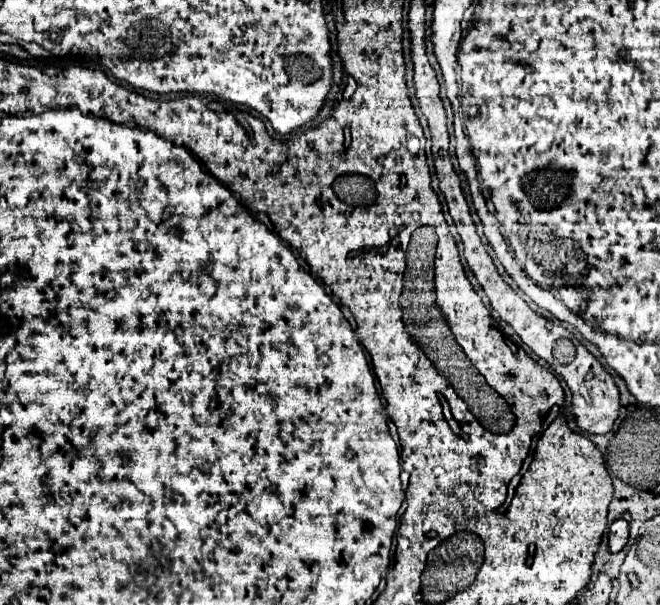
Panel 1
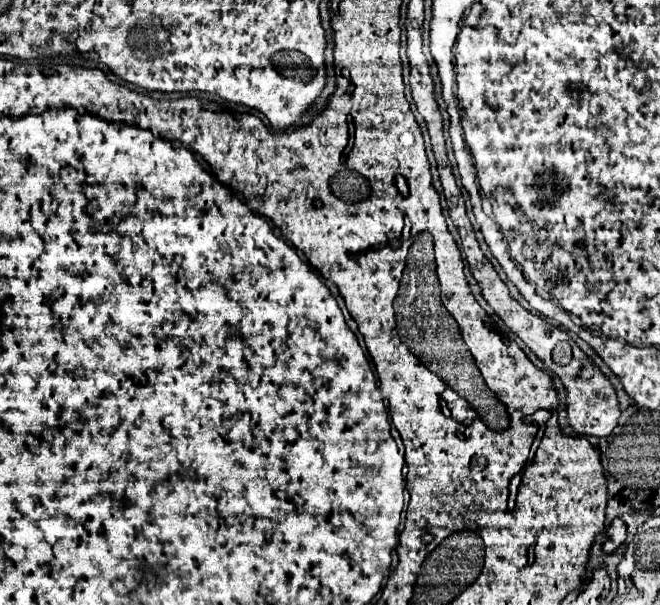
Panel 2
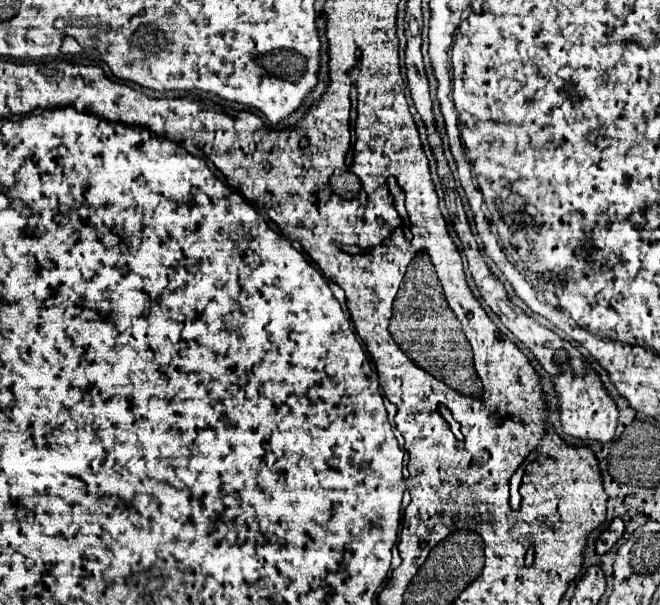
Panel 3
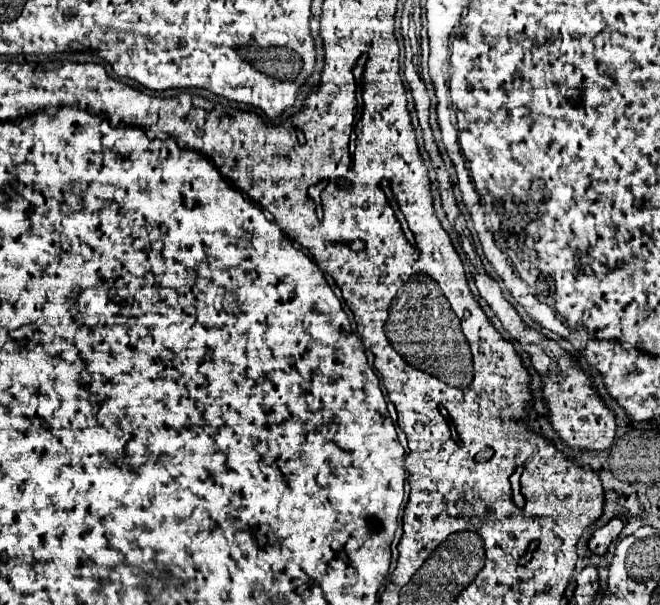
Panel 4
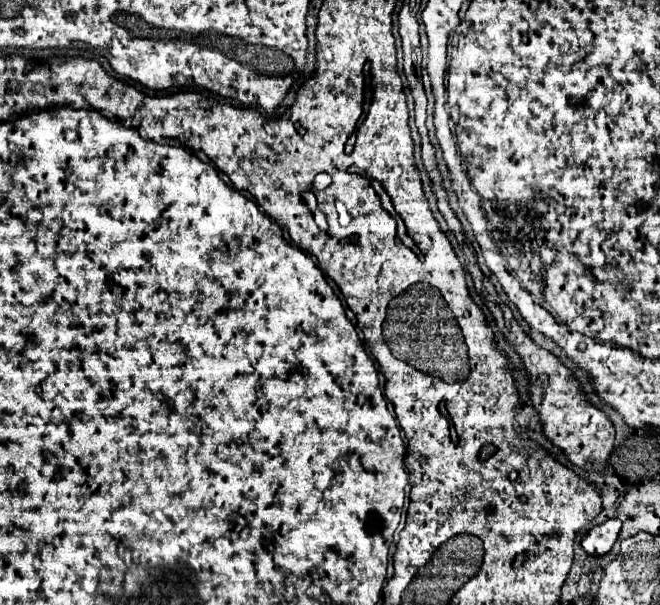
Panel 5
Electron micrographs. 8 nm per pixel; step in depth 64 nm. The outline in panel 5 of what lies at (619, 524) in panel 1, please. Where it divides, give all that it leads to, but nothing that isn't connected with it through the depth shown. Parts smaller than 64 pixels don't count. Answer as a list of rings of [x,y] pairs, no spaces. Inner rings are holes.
[[[606,520],[604,524],[598,524],[598,526],[590,528],[586,532],[586,536],[582,538],[580,546],[590,556],[604,556],[604,554],[608,554],[612,550],[612,546],[614,546],[614,542],[618,538],[620,526],[622,526],[620,520]]]

